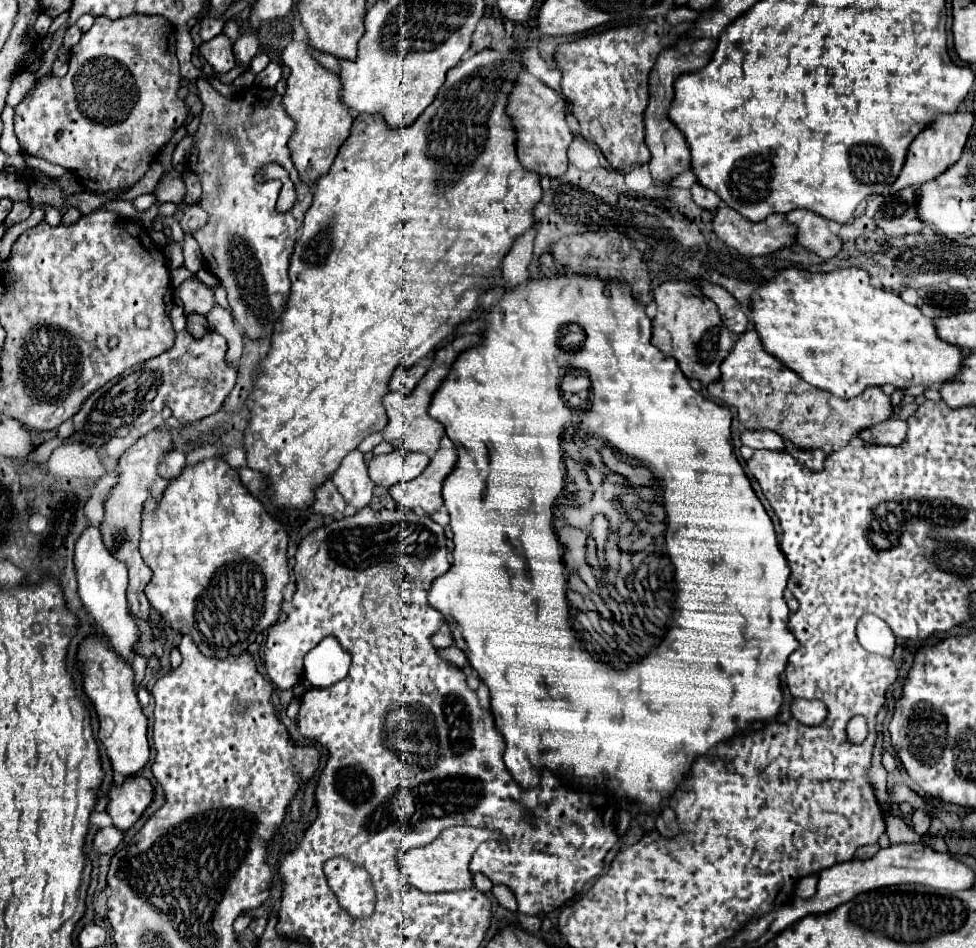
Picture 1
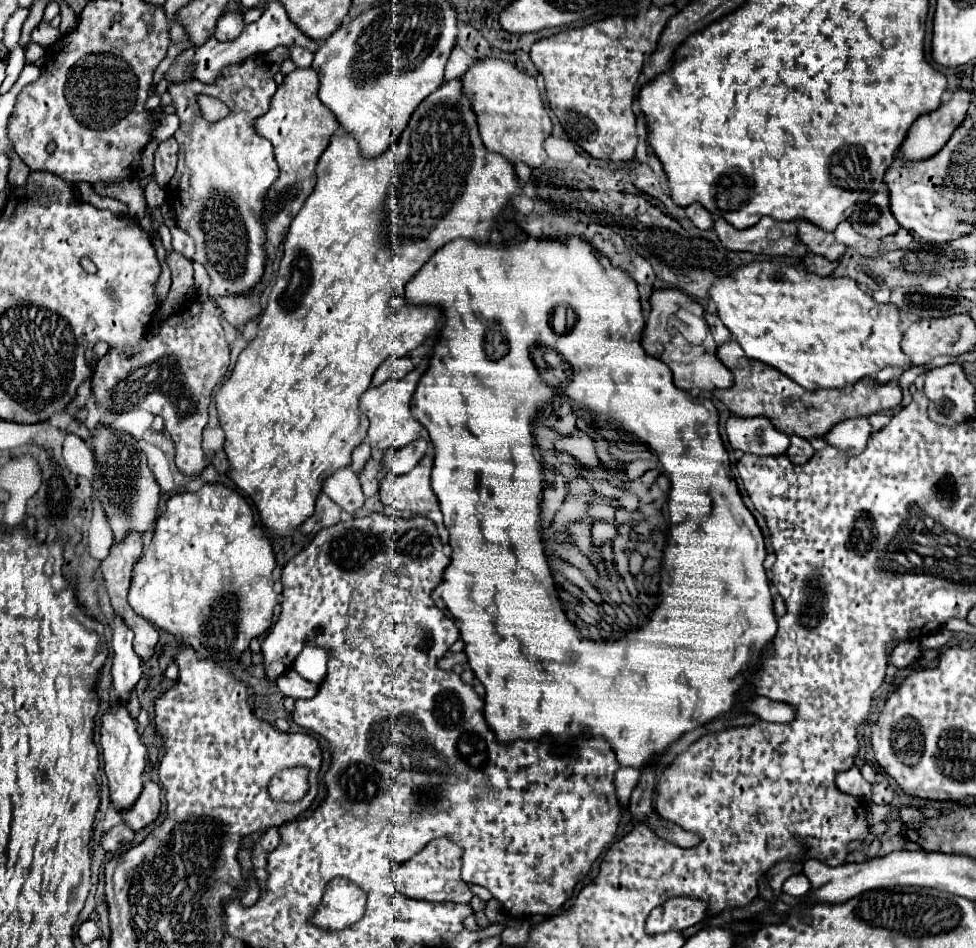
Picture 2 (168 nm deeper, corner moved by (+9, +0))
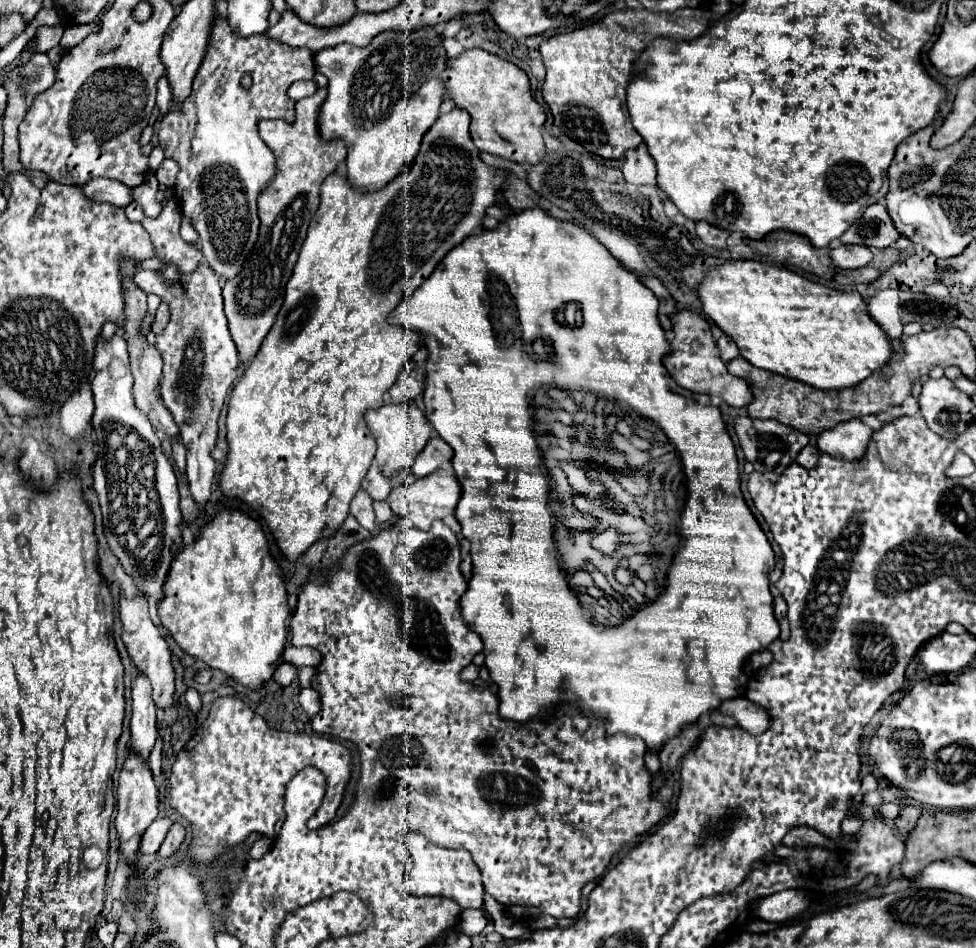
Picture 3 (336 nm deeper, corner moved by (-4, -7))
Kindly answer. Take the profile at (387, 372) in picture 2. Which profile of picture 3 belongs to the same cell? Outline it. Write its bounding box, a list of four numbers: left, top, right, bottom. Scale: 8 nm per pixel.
[389,366,425,402]

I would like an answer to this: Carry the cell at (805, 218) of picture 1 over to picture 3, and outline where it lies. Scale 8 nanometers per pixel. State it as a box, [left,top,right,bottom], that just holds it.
[829,244,873,268]

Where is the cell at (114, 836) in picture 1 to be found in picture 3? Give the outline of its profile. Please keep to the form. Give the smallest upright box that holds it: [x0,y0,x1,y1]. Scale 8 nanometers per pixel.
[139,818,171,854]

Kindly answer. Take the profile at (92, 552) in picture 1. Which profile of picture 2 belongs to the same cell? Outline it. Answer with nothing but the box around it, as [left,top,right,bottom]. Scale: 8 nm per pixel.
[112,617,142,705]

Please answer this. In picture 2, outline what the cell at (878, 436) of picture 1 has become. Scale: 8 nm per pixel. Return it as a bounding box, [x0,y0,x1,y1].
[822,417,872,455]

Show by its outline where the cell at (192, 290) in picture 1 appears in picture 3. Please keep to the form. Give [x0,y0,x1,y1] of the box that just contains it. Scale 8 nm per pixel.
[125,198,203,274]

